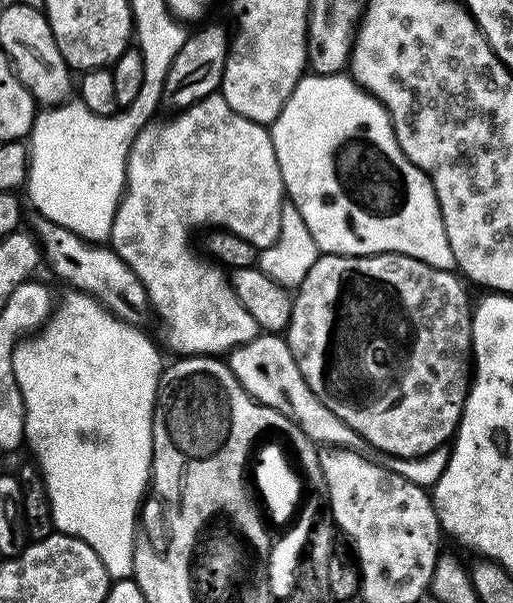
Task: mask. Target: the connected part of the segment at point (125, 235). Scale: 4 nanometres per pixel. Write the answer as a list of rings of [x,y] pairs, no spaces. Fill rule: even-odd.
[[[222,94],[206,96],[205,99],[198,100],[196,104],[190,104],[189,107],[176,111],[172,116],[175,117],[172,120],[165,121],[164,124],[152,122],[146,128],[142,128],[137,134],[137,138],[131,144],[131,153],[127,159],[127,186],[123,189],[123,197],[119,200],[119,205],[115,211],[109,244],[110,247],[115,249],[115,253],[127,263],[129,270],[133,270],[133,274],[137,274],[141,286],[145,286],[145,294],[147,295],[150,311],[153,313],[153,316],[155,312],[156,318],[164,324],[163,340],[175,351],[175,354],[178,354],[180,357],[218,357],[220,354],[230,353],[232,348],[249,342],[253,337],[260,335],[261,330],[257,326],[257,322],[253,322],[249,310],[245,310],[245,306],[241,306],[241,298],[237,298],[228,273],[226,271],[223,273],[213,261],[206,260],[203,254],[199,252],[193,254],[185,248],[185,234],[187,234],[185,230],[190,228],[191,224],[202,223],[202,220],[215,221],[216,223],[227,224],[227,230],[232,237],[237,238],[237,236],[240,236],[245,243],[252,244],[255,250],[269,247],[277,238],[281,227],[281,208],[285,201],[281,166],[277,162],[277,154],[271,141],[270,131],[264,125],[237,114],[237,110],[233,110],[233,106],[229,106],[229,102],[225,102]]]

